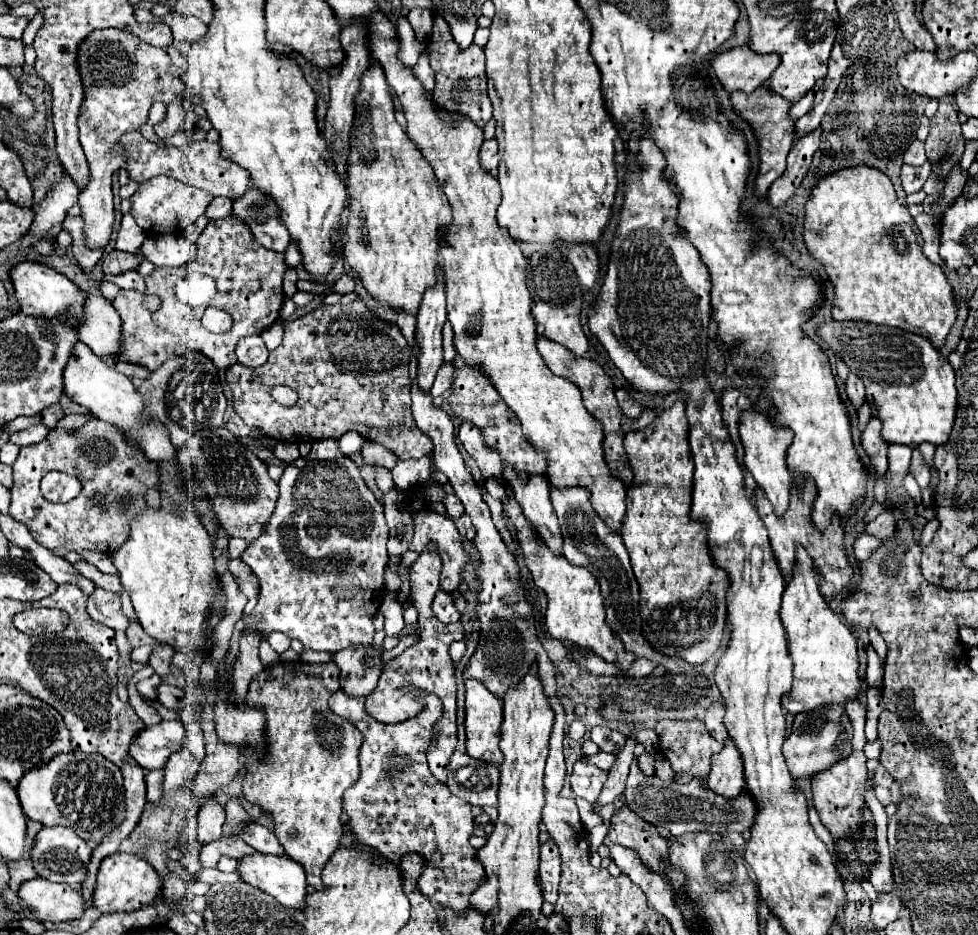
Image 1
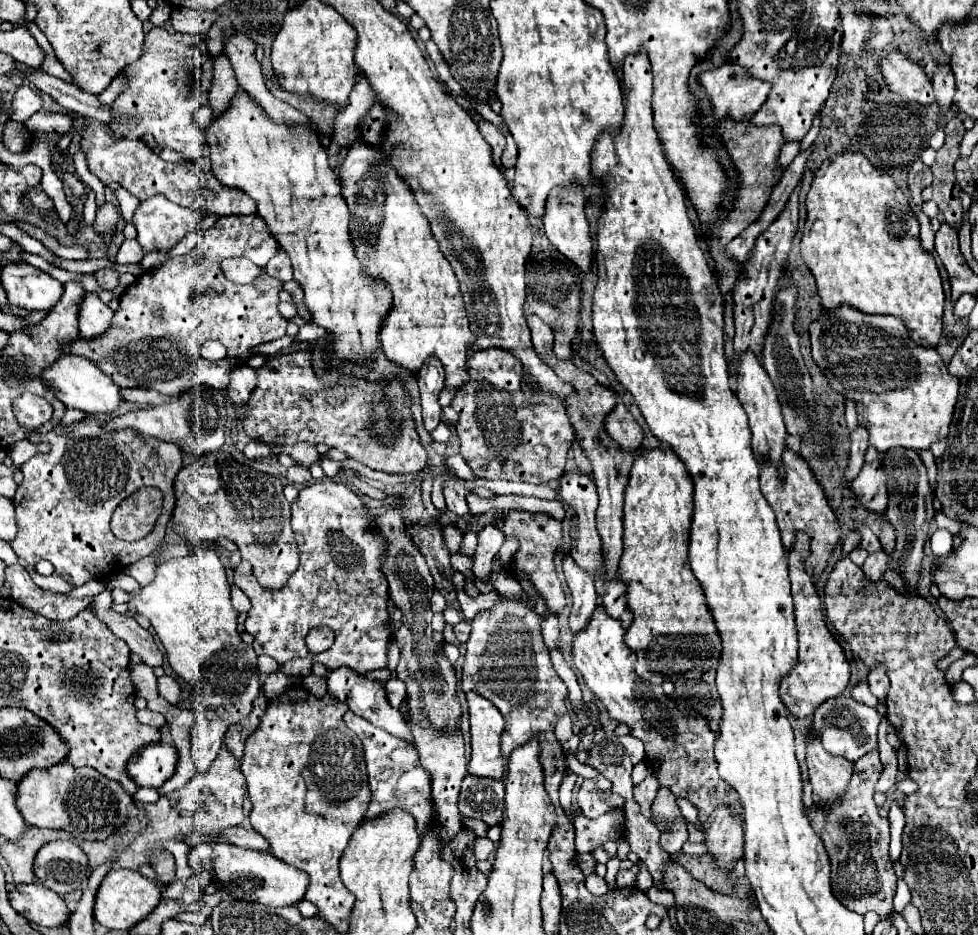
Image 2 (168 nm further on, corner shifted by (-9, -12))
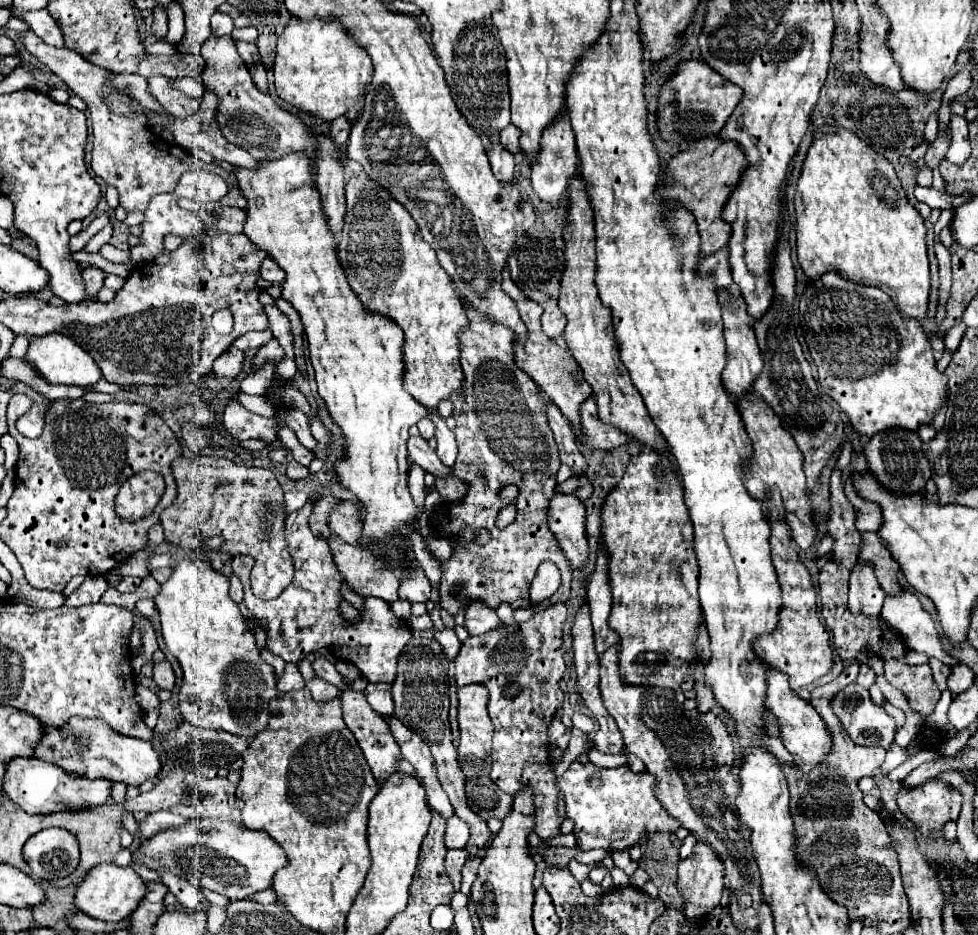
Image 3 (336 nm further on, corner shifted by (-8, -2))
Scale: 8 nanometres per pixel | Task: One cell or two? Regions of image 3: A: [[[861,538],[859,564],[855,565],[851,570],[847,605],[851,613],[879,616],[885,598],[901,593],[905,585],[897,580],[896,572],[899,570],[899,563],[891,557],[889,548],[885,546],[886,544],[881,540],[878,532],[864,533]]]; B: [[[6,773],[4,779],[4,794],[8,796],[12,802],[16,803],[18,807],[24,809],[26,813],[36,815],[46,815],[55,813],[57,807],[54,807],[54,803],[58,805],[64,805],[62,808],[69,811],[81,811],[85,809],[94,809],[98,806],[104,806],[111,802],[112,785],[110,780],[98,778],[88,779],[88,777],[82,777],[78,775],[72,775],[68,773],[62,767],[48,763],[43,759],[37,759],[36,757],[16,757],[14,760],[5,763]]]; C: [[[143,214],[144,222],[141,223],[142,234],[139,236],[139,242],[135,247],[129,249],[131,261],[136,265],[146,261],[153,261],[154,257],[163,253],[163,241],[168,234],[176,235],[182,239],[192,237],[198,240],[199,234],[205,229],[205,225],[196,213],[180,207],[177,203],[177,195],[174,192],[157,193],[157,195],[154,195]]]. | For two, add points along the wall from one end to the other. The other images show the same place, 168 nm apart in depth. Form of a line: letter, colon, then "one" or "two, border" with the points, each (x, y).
A: two, border (859, 564), (868, 562), (871, 565), (874, 569), (874, 576), (886, 596)
B: one
C: one

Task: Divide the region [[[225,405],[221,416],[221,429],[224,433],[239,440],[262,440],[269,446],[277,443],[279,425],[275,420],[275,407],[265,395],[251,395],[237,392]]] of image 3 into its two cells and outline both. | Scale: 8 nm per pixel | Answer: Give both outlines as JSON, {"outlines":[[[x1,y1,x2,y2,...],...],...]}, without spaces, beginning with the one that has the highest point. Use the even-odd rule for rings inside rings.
{"outlines":[[[239,391,236,396,240,403,242,403,246,409,252,411,252,413,256,413,256,415,261,415,266,418,275,417,275,407,271,402,267,401,265,395,251,395]],[[236,394,229,400,221,416,221,429,226,429,224,433,239,442,252,438,262,440,269,446,276,445,279,425,275,417,266,418,252,413,240,403]]]}

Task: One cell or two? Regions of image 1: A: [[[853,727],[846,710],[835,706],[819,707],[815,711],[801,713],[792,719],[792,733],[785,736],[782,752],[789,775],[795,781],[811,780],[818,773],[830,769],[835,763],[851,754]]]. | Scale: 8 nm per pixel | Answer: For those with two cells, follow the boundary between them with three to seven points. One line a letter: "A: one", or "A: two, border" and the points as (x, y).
A: one

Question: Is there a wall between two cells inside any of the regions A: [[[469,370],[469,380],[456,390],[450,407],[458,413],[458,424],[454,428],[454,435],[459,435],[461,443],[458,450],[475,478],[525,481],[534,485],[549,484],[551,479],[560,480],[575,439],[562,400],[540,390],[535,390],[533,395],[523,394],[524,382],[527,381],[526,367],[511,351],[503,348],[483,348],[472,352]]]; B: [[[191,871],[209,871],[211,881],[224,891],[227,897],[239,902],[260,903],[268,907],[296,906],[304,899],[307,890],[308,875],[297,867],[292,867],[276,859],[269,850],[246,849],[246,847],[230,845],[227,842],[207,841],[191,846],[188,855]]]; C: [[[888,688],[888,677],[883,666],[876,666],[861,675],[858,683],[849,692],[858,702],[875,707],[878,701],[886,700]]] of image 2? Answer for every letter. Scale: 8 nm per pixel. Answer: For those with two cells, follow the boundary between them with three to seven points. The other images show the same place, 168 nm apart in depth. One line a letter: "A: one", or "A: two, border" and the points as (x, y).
A: one
B: one
C: two, border (866, 674), (869, 690), (878, 700)

